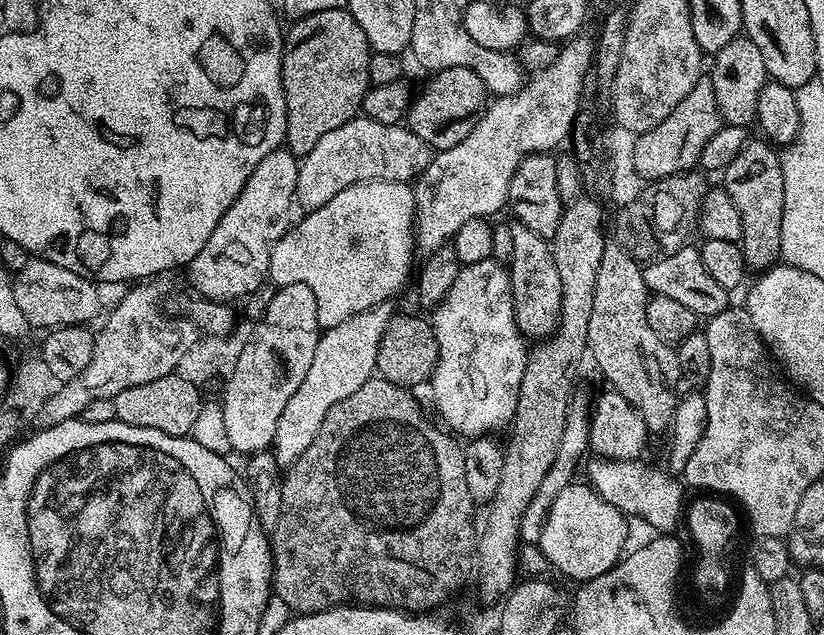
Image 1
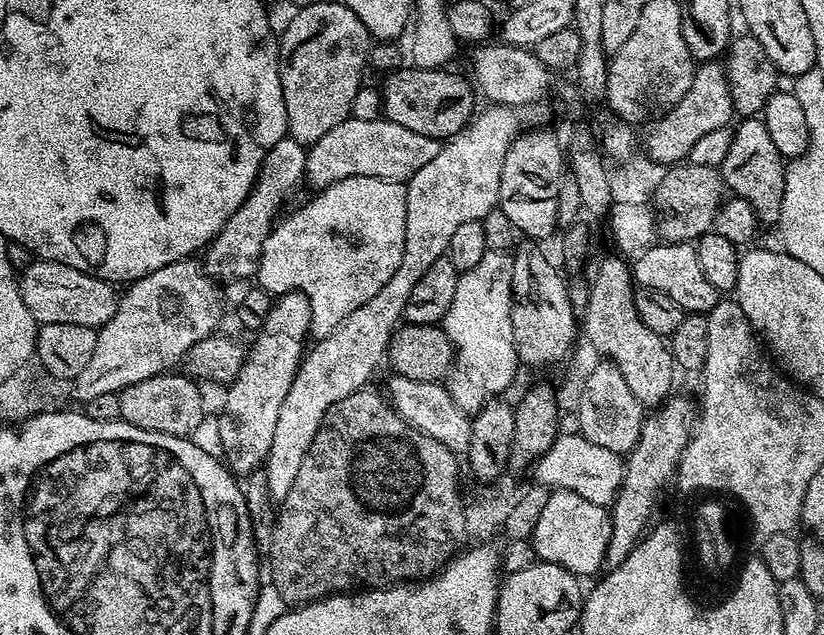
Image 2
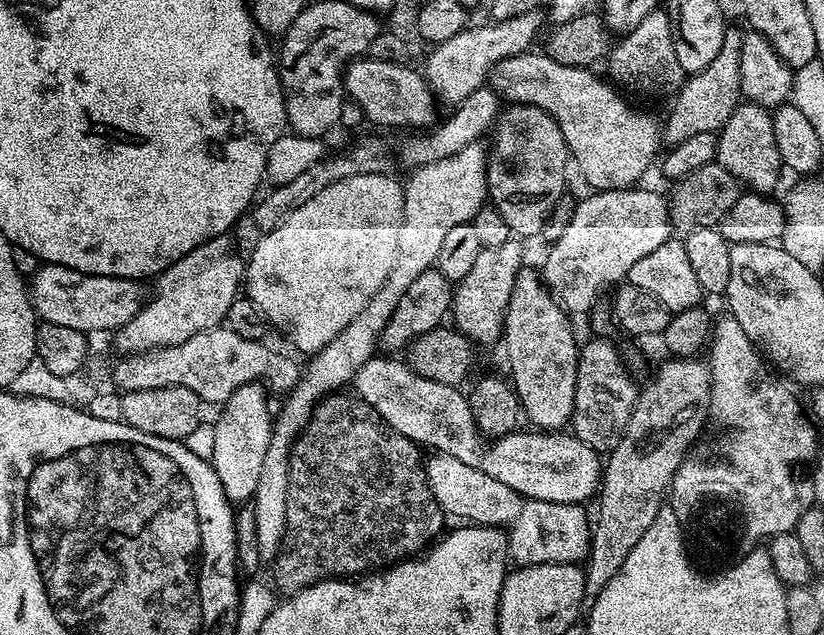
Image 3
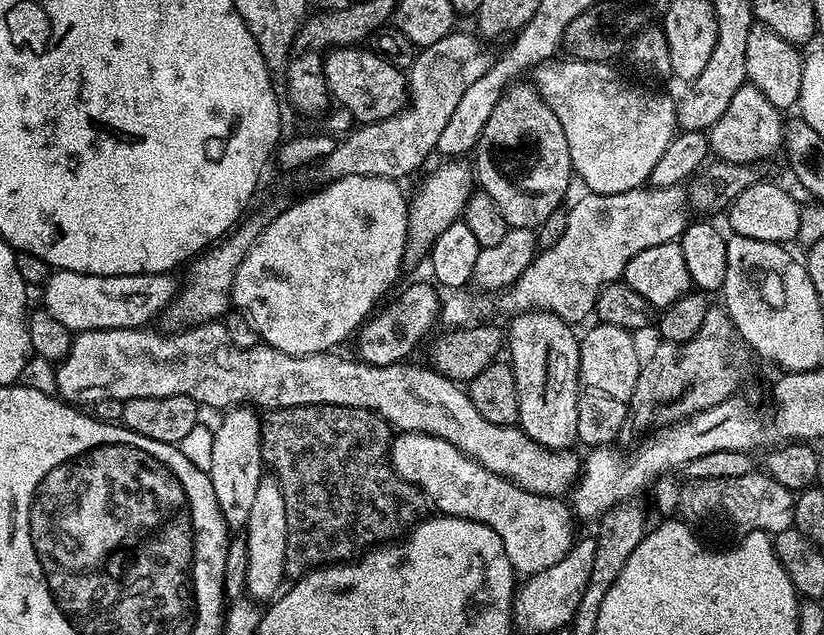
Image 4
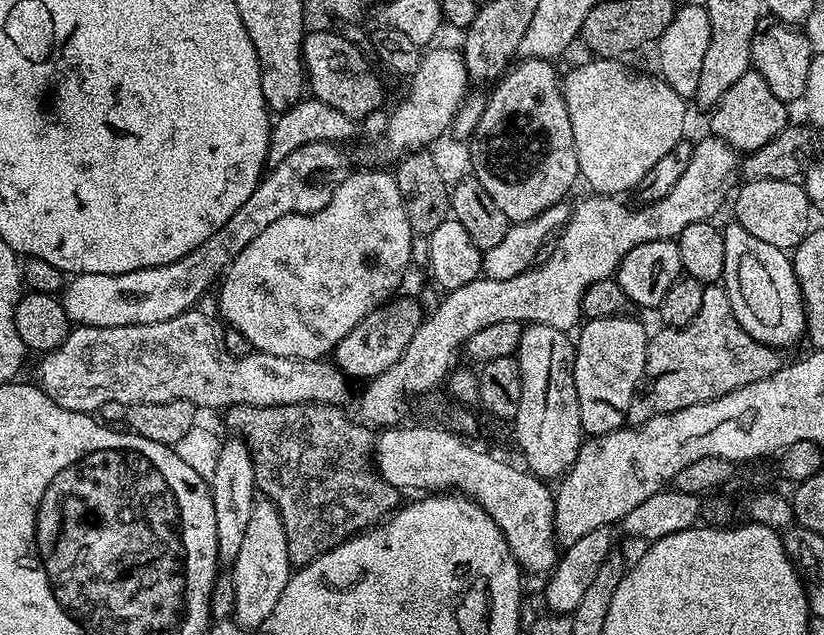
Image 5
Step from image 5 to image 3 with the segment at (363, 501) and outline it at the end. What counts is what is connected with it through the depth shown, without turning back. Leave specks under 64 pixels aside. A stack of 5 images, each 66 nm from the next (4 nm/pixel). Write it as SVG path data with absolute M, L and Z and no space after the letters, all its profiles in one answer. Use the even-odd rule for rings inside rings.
M332 394L316 405L316 411L308 420L303 432L296 439L292 448L290 470L289 470L289 496L286 498L286 524L284 540L280 544L280 551L271 565L272 576L275 587L281 593L291 594L299 592L301 588L316 584L319 580L331 580L333 578L355 578L369 570L381 567L384 556L403 557L412 554L415 548L427 549L445 531L446 513L440 508L430 486L428 485L428 474L422 460L419 460L421 449L410 438L398 434L387 424L382 417L370 407L365 400L353 398L351 395Z

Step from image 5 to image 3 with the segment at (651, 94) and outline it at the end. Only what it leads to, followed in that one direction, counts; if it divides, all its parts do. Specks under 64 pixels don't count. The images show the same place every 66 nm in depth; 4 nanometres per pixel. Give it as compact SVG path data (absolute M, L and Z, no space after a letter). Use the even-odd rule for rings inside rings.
M529 50L520 55L502 59L488 75L488 84L503 101L510 104L538 106L550 114L562 130L569 155L578 164L585 180L595 191L626 188L635 185L653 165L653 158L662 142L662 128L654 117L630 106L609 81L604 82L591 69L563 66L555 62L546 52Z

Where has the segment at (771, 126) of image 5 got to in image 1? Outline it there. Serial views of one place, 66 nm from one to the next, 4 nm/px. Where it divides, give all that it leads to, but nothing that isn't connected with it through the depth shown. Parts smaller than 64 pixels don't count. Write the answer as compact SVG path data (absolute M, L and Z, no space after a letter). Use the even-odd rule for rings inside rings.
M745 139L734 158L722 169L722 187L740 215L738 241L749 269L765 270L780 260L780 235L784 213L784 179L777 149L767 139Z

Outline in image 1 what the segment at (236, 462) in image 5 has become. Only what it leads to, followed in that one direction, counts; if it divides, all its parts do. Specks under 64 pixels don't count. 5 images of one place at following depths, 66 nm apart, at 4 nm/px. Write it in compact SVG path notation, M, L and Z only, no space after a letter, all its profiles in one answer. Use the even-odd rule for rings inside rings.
M290 283L277 289L266 314L254 324L234 372L225 379L224 394L220 396L224 425L233 451L248 456L273 445L278 419L310 370L320 333L317 318L317 302L310 286Z

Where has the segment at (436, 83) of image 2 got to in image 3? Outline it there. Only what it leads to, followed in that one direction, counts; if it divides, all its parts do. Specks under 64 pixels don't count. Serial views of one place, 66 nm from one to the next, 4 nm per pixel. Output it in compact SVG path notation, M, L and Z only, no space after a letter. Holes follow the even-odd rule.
M356 58L344 69L344 91L362 110L365 121L384 128L424 130L438 120L438 101L423 71L408 68L407 63L378 62L371 58Z

